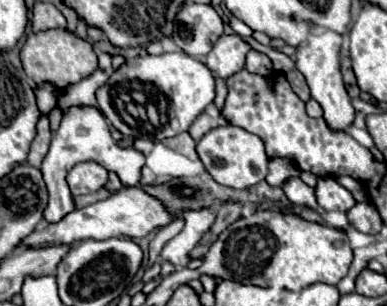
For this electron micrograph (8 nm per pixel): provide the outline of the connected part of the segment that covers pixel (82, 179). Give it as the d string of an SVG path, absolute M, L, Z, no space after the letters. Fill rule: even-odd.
M89 161L75 165L67 175L67 183L73 195L93 193L101 189L105 181L107 181L107 169L101 167L99 163L89 163Z

